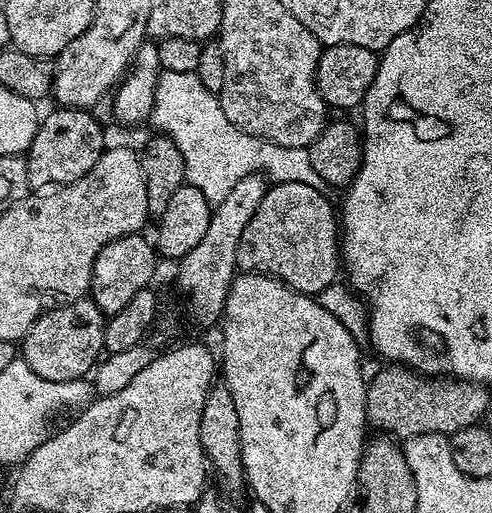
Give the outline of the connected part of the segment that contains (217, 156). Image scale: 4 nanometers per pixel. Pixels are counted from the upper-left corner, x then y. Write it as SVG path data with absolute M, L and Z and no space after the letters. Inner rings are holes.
M161 72L156 82L150 123L169 137L183 155L185 180L215 205L250 173L265 173L274 183L304 183L321 190L325 184L310 162L308 149L278 147L235 127L221 107L219 96L203 86L196 73Z

